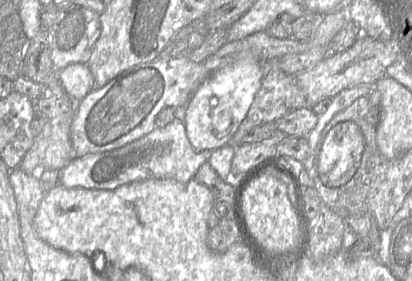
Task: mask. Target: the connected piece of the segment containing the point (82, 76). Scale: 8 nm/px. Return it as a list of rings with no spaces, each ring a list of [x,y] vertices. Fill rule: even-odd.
[[[69,64],[58,72],[57,78],[75,102],[82,101],[94,89],[94,77],[88,64]]]

